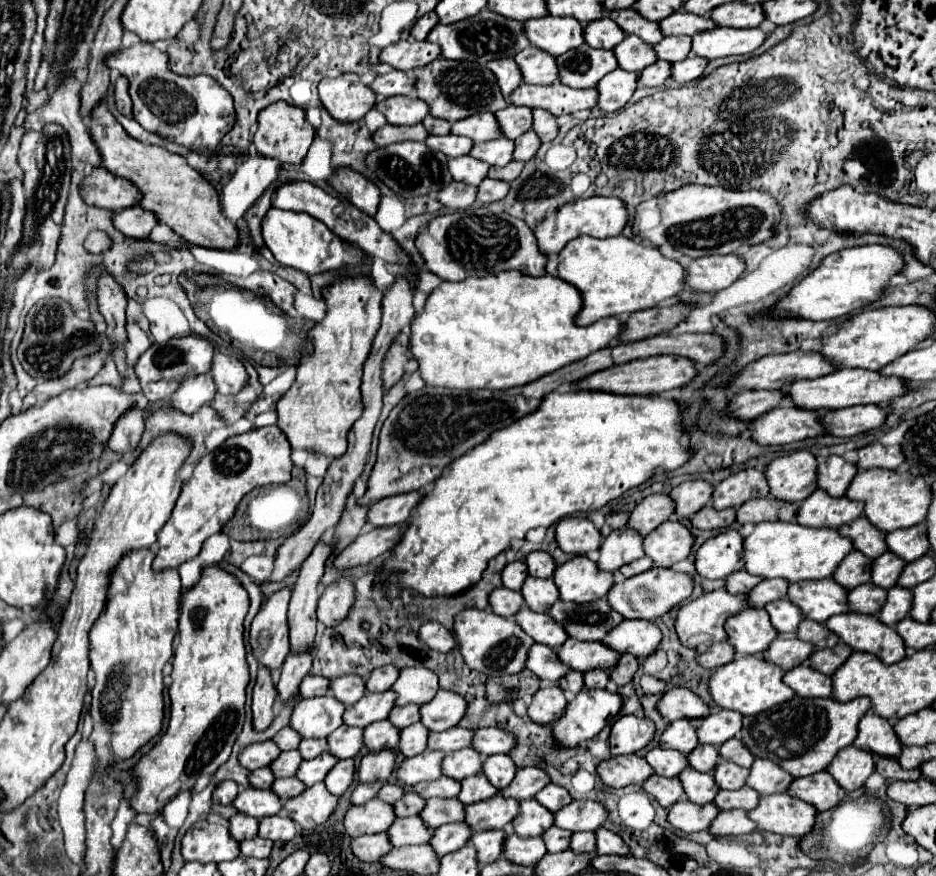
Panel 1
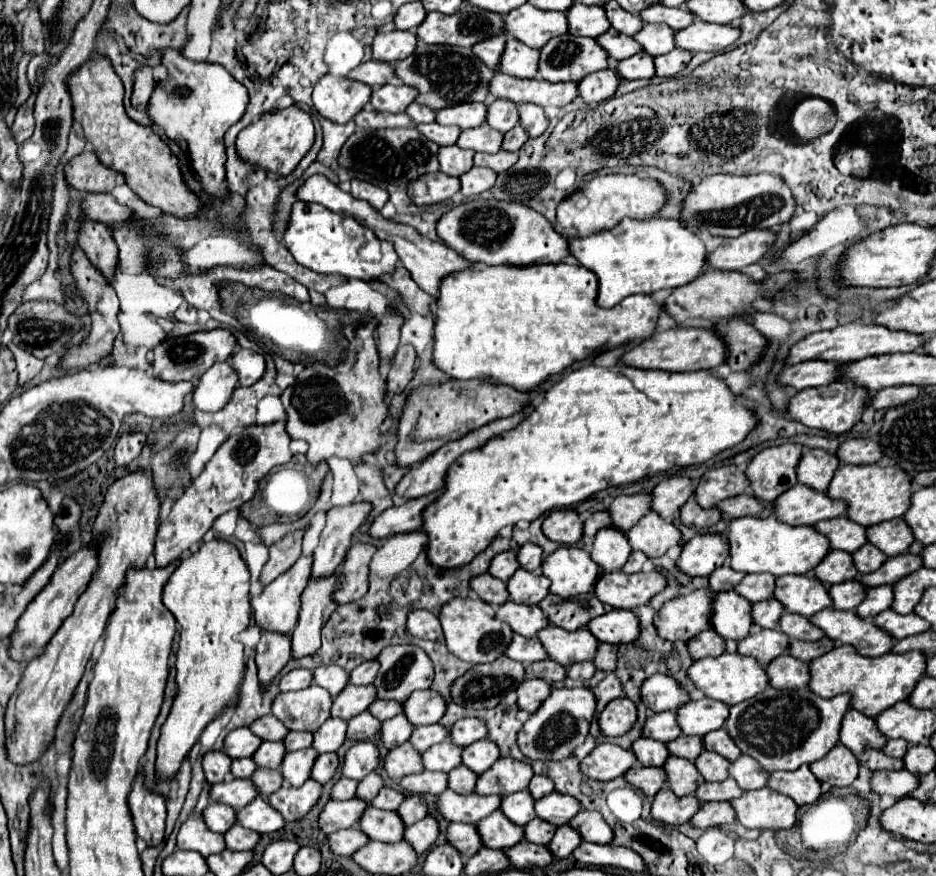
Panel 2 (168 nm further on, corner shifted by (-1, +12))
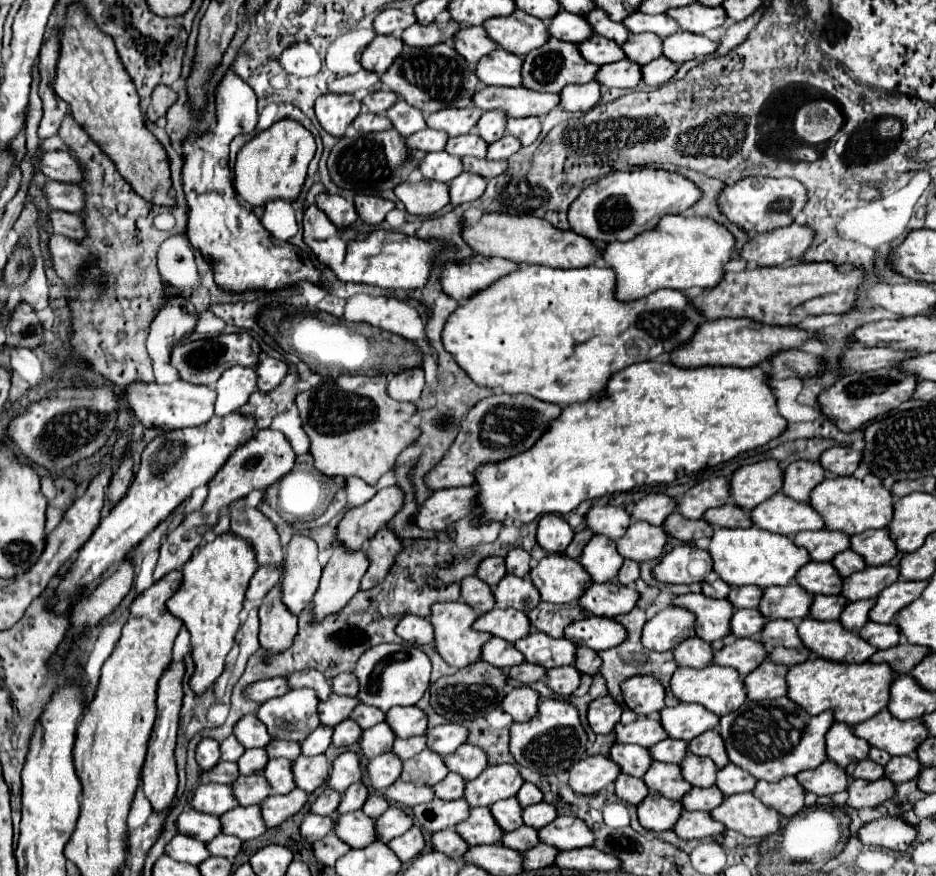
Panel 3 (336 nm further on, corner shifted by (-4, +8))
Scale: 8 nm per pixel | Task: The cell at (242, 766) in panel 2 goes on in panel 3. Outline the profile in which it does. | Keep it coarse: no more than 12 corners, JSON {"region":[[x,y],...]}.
{"region":[[218,762],[204,772],[214,783],[230,784],[238,776],[234,762]]}

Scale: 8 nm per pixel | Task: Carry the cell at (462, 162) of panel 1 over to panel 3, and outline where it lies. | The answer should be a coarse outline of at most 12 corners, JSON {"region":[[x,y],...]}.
{"region":[[430,152],[418,164],[426,180],[448,182],[462,162],[448,152]]}

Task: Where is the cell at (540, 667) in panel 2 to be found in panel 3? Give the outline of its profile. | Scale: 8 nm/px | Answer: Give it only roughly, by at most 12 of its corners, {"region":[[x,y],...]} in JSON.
{"region":[[534,664],[512,666],[508,676],[520,684],[542,680],[544,668]]}

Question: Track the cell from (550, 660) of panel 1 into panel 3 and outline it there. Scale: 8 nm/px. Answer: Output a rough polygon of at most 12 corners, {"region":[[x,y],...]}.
{"region":[[490,638],[480,660],[498,668],[520,664],[522,656],[510,642]]}

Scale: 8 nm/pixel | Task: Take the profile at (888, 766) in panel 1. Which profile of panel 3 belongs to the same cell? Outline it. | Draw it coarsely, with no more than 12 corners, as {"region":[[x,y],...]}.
{"region":[[858,760],[846,766],[850,778],[874,782],[884,776],[880,764]]}

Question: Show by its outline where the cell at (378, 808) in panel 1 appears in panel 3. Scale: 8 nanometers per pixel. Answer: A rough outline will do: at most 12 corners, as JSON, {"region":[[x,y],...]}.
{"region":[[306,814],[300,836],[306,842],[320,840],[330,832],[330,820]]}

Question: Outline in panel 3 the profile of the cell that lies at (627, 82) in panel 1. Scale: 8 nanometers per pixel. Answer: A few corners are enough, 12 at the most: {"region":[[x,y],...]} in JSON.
{"region":[[600,84],[566,86],[560,106],[586,112],[600,100]]}

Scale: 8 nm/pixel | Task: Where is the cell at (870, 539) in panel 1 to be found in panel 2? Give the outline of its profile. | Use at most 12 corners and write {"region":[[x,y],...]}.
{"region":[[847,516],[817,522],[833,550],[853,554],[867,544],[867,528]]}

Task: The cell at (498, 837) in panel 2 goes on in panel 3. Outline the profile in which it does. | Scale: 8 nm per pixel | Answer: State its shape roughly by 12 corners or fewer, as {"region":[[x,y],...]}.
{"region":[[470,808],[456,832],[466,844],[494,844],[504,832],[494,828],[488,808]]}

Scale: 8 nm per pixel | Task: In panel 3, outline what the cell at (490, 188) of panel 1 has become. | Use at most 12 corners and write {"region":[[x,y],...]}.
{"region":[[462,172],[448,184],[450,204],[478,200],[486,180]]}

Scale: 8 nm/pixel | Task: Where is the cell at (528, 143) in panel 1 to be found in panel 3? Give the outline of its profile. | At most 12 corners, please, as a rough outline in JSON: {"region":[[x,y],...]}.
{"region":[[506,134],[488,146],[488,160],[508,160],[522,144]]}

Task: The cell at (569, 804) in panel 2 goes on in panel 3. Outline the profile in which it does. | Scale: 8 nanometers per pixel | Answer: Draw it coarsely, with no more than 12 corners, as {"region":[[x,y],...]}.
{"region":[[546,802],[522,810],[522,820],[530,828],[542,828],[554,820],[556,808]]}

